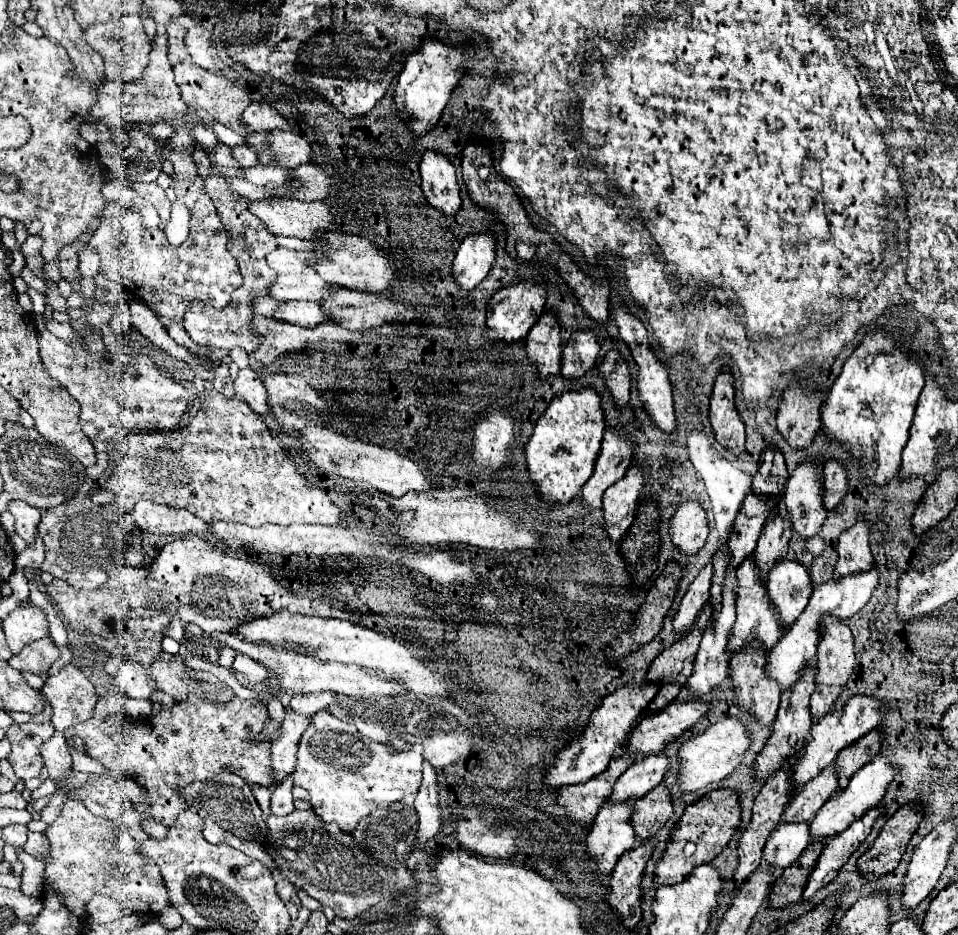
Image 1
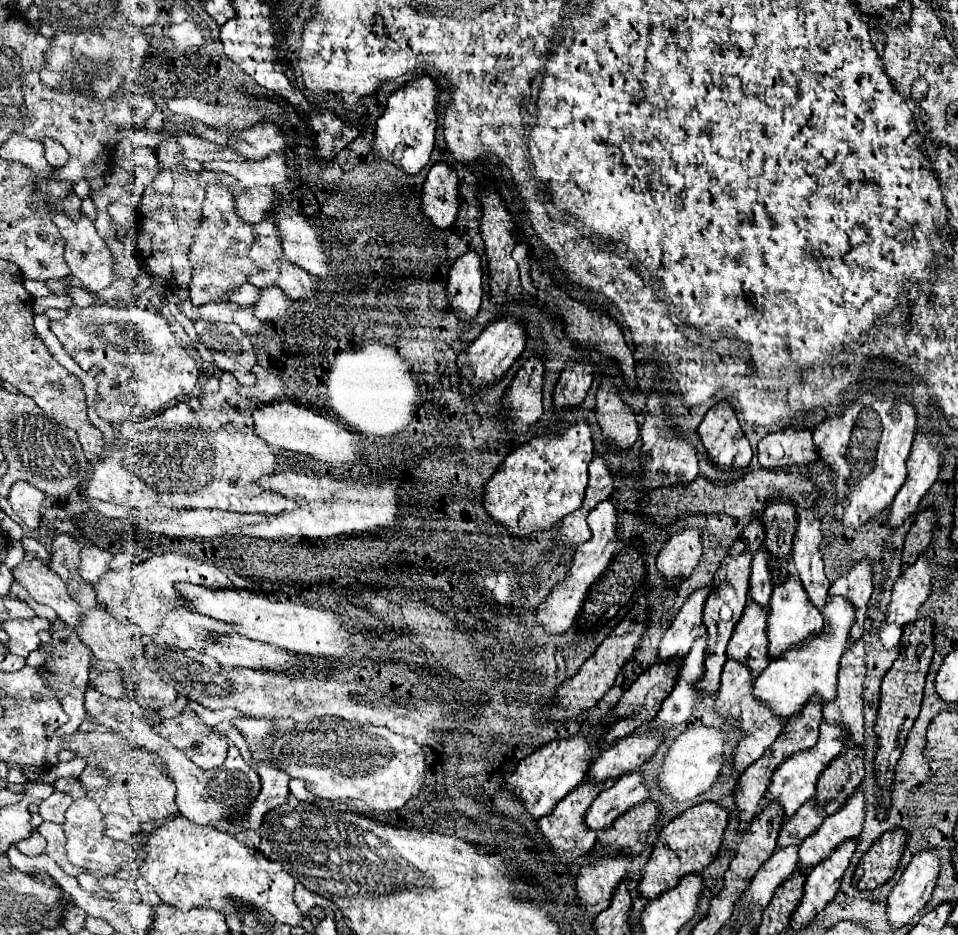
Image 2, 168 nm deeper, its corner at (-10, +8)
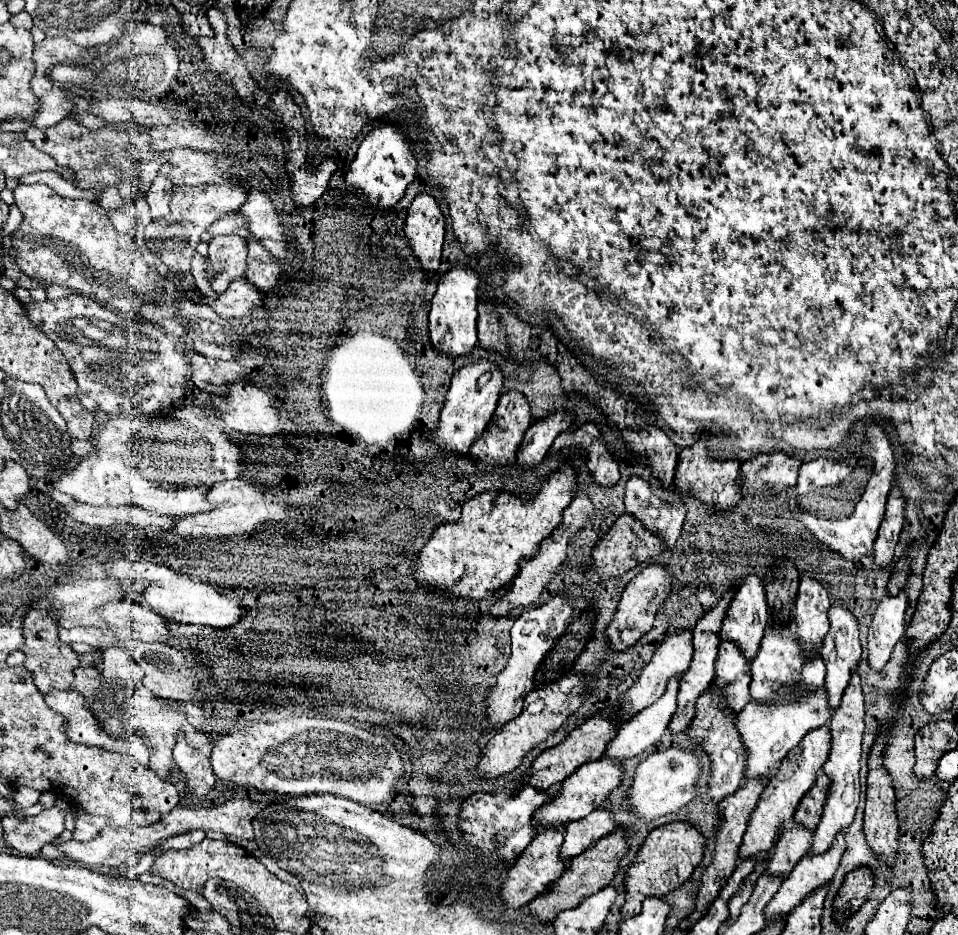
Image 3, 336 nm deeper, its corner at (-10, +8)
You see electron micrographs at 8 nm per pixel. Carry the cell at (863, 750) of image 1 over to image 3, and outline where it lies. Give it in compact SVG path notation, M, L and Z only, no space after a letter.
M820 774L818 780L814 782L814 786L800 800L800 804L794 812L794 822L808 828L808 830L816 830L820 816L822 816L822 806L828 796L826 792L828 792L828 778L824 774Z

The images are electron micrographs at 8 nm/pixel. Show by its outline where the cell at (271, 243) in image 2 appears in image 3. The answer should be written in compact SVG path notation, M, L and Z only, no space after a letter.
M216 236L210 242L210 250L208 250L208 268L216 270L216 278L210 282L214 292L224 292L228 288L228 284L232 282L232 278L240 278L244 276L244 266L246 266L246 240L240 236Z

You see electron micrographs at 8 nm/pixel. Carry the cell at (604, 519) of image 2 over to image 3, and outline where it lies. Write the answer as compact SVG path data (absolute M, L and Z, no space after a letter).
M560 594L550 598L544 606L538 606L534 610L522 612L520 618L516 618L510 634L512 634L512 654L508 666L498 674L496 684L488 692L488 706L486 706L486 718L488 718L488 730L498 730L512 718L516 718L522 710L524 696L534 686L534 674L538 666L542 664L548 650L554 646L554 642L564 634L568 620L572 616L572 602L568 594Z

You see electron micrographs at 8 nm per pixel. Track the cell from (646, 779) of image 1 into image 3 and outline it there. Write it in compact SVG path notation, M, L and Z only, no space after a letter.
M602 804L596 812L584 816L584 820L568 824L566 838L560 848L560 858L564 860L564 864L568 864L574 856L584 854L588 848L592 848L592 844L596 844L612 830L614 830L612 812Z

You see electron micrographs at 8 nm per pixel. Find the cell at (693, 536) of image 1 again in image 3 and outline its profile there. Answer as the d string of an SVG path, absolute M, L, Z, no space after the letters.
M652 564L652 566L644 568L634 580L628 582L628 586L622 592L622 598L618 602L612 622L604 628L604 636L606 636L608 648L612 652L622 652L622 650L634 646L640 640L640 636L652 628L656 610L670 596L670 576L672 574L668 570L664 570L660 564Z

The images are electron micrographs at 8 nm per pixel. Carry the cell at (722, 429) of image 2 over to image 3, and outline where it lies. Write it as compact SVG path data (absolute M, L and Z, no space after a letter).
M702 434L700 440L692 448L684 448L680 452L676 474L674 474L676 490L682 496L690 494L696 502L714 508L714 512L734 510L740 502L740 494L736 492L736 476L740 472L740 462L738 460L726 460L726 462L712 460L706 452L706 442L708 442L708 434Z

